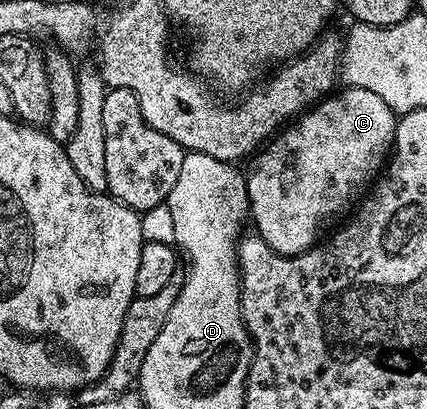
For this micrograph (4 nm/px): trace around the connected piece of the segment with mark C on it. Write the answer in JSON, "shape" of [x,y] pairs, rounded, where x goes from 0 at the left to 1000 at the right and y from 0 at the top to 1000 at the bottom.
{"shape":[[[808,210],[752,242],[728,267],[714,269],[691,298],[667,308],[607,372],[609,391],[590,428],[585,418],[578,430],[581,504],[585,535],[600,543],[597,572],[609,575],[623,599],[656,623],[705,623],[740,601],[759,545],[792,533],[815,504],[822,509],[824,487],[841,489],[892,425],[927,347],[930,289],[927,274],[904,257],[904,247],[895,247],[895,237],[885,237],[885,227]]]}

